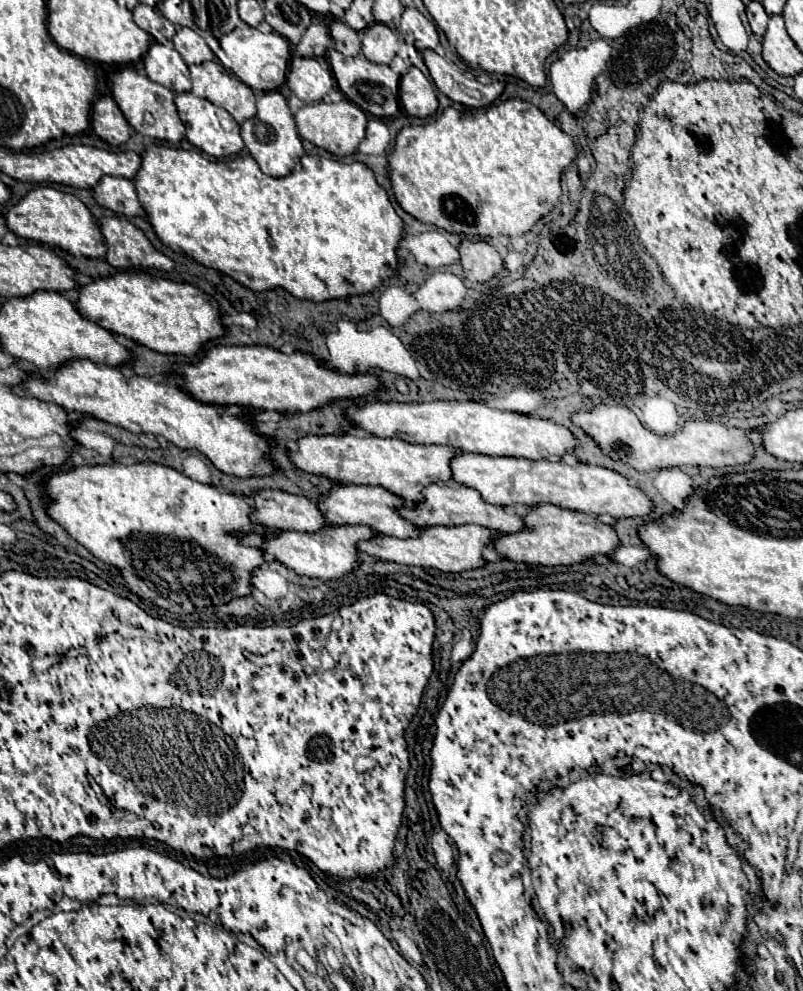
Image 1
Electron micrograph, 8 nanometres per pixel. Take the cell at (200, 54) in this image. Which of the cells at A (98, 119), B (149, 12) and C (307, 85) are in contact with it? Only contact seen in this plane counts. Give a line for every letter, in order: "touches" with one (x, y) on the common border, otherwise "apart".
A: apart
B: touches (174, 34)
C: apart

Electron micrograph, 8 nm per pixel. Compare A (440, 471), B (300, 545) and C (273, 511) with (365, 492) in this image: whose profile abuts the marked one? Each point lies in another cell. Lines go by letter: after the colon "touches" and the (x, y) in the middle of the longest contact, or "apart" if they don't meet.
A: touches (383, 488)
B: touches (356, 524)
C: touches (323, 513)

